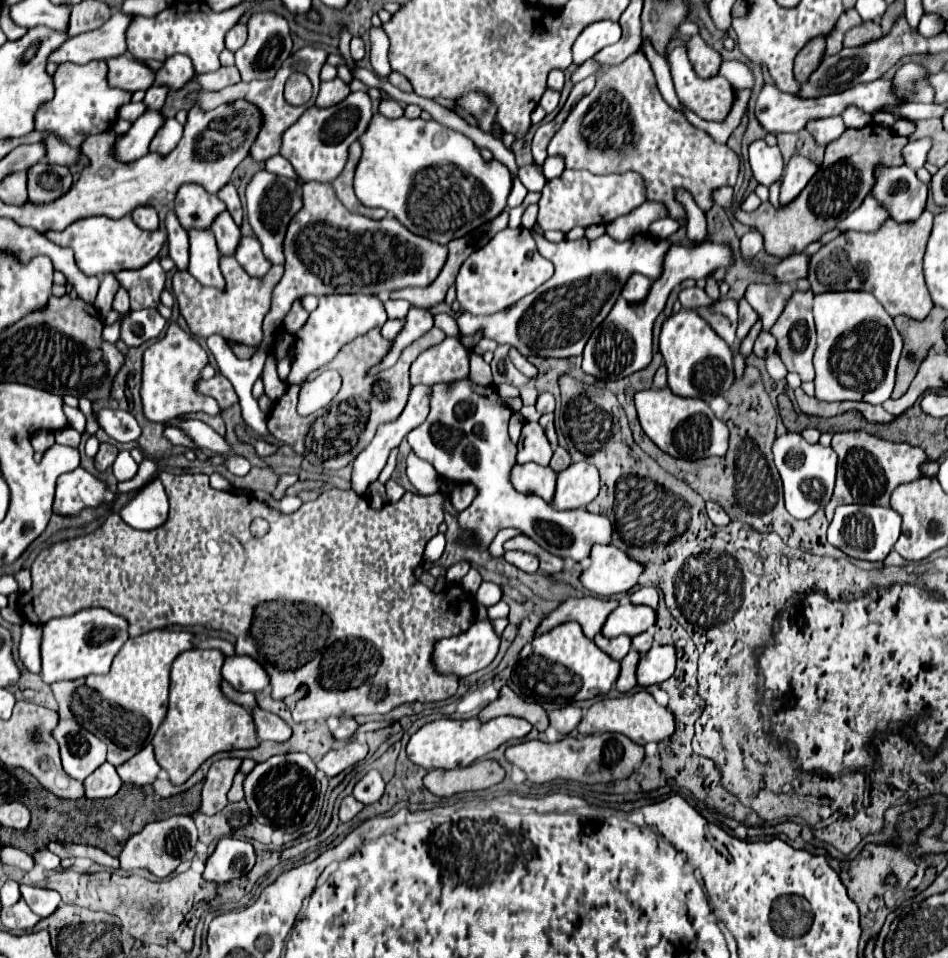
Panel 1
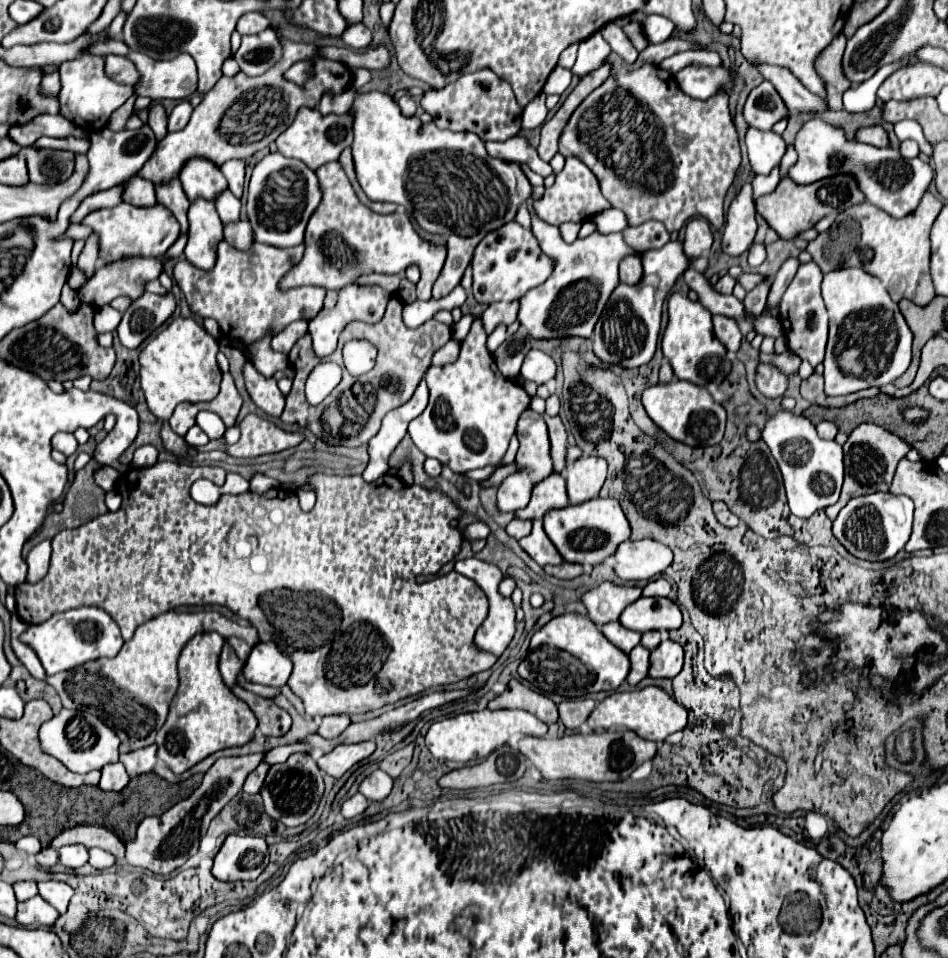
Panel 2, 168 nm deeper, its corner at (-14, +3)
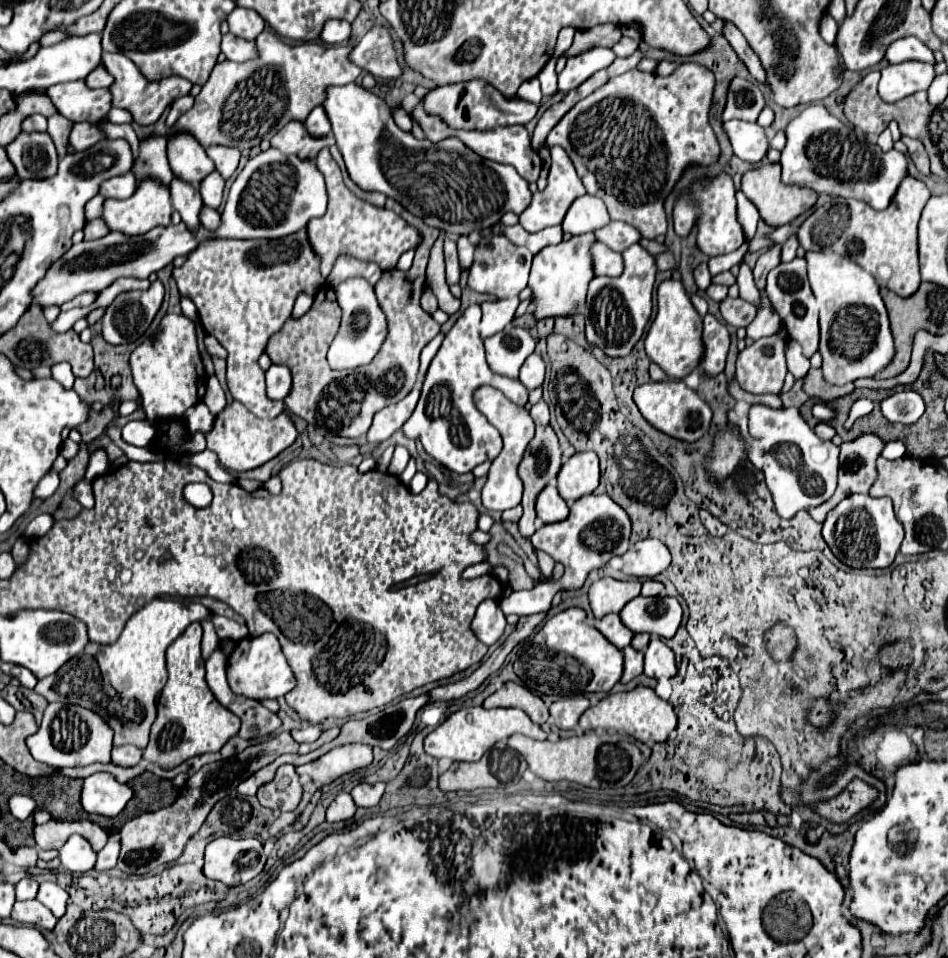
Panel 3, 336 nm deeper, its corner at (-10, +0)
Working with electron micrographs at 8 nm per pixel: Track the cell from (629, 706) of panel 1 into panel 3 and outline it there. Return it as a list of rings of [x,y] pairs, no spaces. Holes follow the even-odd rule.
[[[642,685],[628,693],[612,693],[608,697],[604,697],[594,707],[590,707],[590,711],[586,711],[586,715],[582,715],[582,719],[580,719],[582,731],[616,729],[616,731],[624,731],[626,735],[632,735],[634,739],[648,743],[648,745],[666,741],[668,735],[676,729],[676,725],[678,725],[678,717],[674,713],[674,707],[668,701],[660,699],[654,693],[654,689],[642,687]]]

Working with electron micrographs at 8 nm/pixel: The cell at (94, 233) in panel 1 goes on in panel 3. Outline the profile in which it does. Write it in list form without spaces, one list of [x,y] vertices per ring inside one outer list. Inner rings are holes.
[[[144,179],[138,183],[138,191],[132,195],[132,199],[106,199],[102,219],[106,221],[106,227],[110,231],[120,231],[124,235],[144,235],[152,231],[154,227],[168,227],[172,215],[172,203],[170,203],[170,191],[158,183],[156,179]]]

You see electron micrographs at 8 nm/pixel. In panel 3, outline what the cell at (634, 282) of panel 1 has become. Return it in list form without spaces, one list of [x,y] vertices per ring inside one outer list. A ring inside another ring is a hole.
[[[594,243],[594,273],[604,277],[618,277],[624,271],[624,259],[604,243]]]

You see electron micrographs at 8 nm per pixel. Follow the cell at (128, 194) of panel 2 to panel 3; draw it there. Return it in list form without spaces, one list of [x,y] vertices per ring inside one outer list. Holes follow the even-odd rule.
[[[126,173],[126,175],[118,175],[102,183],[100,195],[112,197],[112,199],[130,199],[136,193],[136,189],[138,189],[138,183],[136,183],[134,173]]]

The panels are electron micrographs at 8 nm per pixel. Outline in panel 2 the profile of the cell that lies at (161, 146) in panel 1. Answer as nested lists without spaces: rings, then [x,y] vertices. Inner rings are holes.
[[[188,100],[176,104],[174,110],[172,110],[172,114],[168,116],[168,132],[182,130],[182,128],[188,124],[188,120],[190,120],[192,110],[194,110],[194,108],[192,108],[192,104],[190,104]]]

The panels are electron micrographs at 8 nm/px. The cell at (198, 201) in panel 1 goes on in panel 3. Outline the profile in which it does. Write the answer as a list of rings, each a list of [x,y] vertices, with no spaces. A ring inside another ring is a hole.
[[[190,135],[168,137],[168,161],[174,175],[190,185],[200,185],[216,169],[204,147]]]

